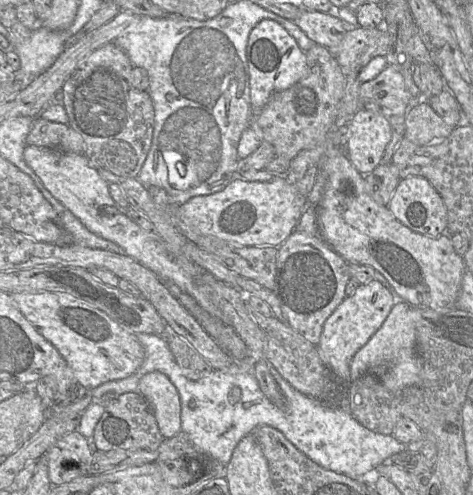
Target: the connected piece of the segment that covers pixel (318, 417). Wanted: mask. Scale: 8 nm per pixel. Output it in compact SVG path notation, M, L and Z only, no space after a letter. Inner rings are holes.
M136 334L138 341L144 348L145 357L138 370L129 377L108 381L92 389L94 400L101 399L107 393L117 395L137 392L142 376L149 372L159 371L168 376L178 390L181 401L181 432L186 434L193 446L198 450L212 456L224 465L231 459L232 453L239 441L246 435L262 425L271 426L281 431L284 436L301 452L323 468L342 473L357 479L367 479L373 476L376 469L391 455L405 449L405 445L398 441L394 435L383 435L373 432L361 425L347 409L329 408L315 402L294 389L273 367L269 370L287 400L284 408L272 404L261 391L254 375L255 361L250 353L242 360L235 361L230 367L221 370L213 370L211 374L199 380L190 380L182 372L170 350L167 338L156 334Z

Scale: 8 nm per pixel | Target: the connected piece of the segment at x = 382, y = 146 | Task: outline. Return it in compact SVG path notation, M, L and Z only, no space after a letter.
M359 108L350 118L348 128L351 137L346 155L362 175L367 175L381 163L391 140L390 121L383 113Z

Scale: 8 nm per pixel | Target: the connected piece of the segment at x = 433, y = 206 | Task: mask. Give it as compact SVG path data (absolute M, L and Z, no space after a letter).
M422 176L401 179L387 207L414 232L429 237L447 234L447 208L443 198Z

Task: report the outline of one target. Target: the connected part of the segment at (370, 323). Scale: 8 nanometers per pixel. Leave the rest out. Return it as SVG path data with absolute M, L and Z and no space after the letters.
M377 280L360 284L352 296L346 297L325 321L317 345L322 362L341 382L351 383L350 363L354 355L369 341L388 317L397 301L403 301Z

